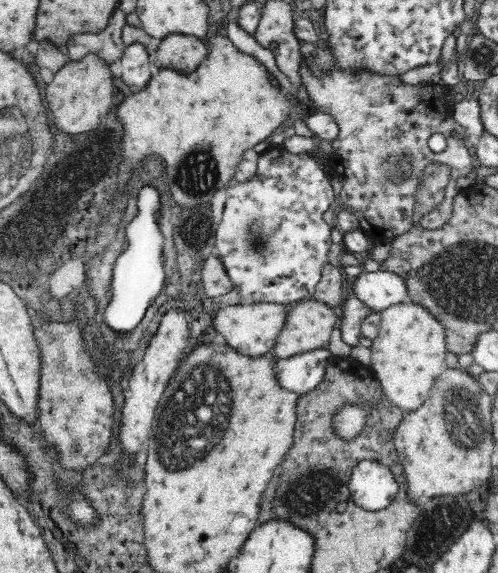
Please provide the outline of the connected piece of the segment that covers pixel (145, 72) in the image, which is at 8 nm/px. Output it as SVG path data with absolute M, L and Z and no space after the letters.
M141 43L124 48L121 57L122 79L133 91L144 89L151 76L149 53Z

